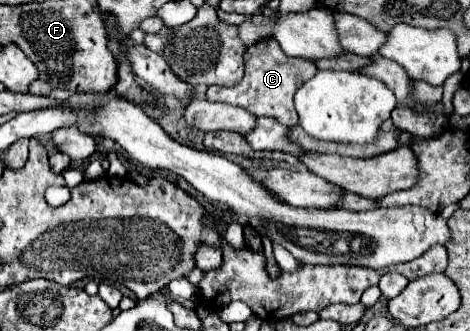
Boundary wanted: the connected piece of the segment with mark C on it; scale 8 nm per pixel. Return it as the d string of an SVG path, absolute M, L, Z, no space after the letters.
M266 37L246 51L246 71L244 79L236 83L234 87L208 87L208 101L224 101L230 105L238 105L248 109L250 113L258 117L274 117L282 125L294 127L298 123L298 113L294 109L292 97L298 91L300 85L306 83L306 79L314 77L318 73L318 67L312 61L298 61L294 57L286 57L274 37Z

